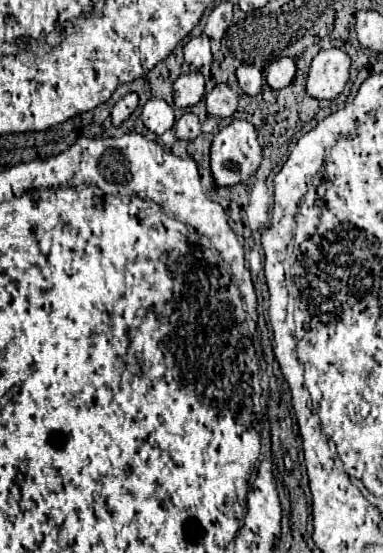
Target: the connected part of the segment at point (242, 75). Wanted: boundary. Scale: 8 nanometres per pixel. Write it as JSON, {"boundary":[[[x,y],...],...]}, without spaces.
{"boundary":[[[242,65],[236,71],[238,85],[246,95],[258,95],[262,91],[262,73],[252,65]]]}

